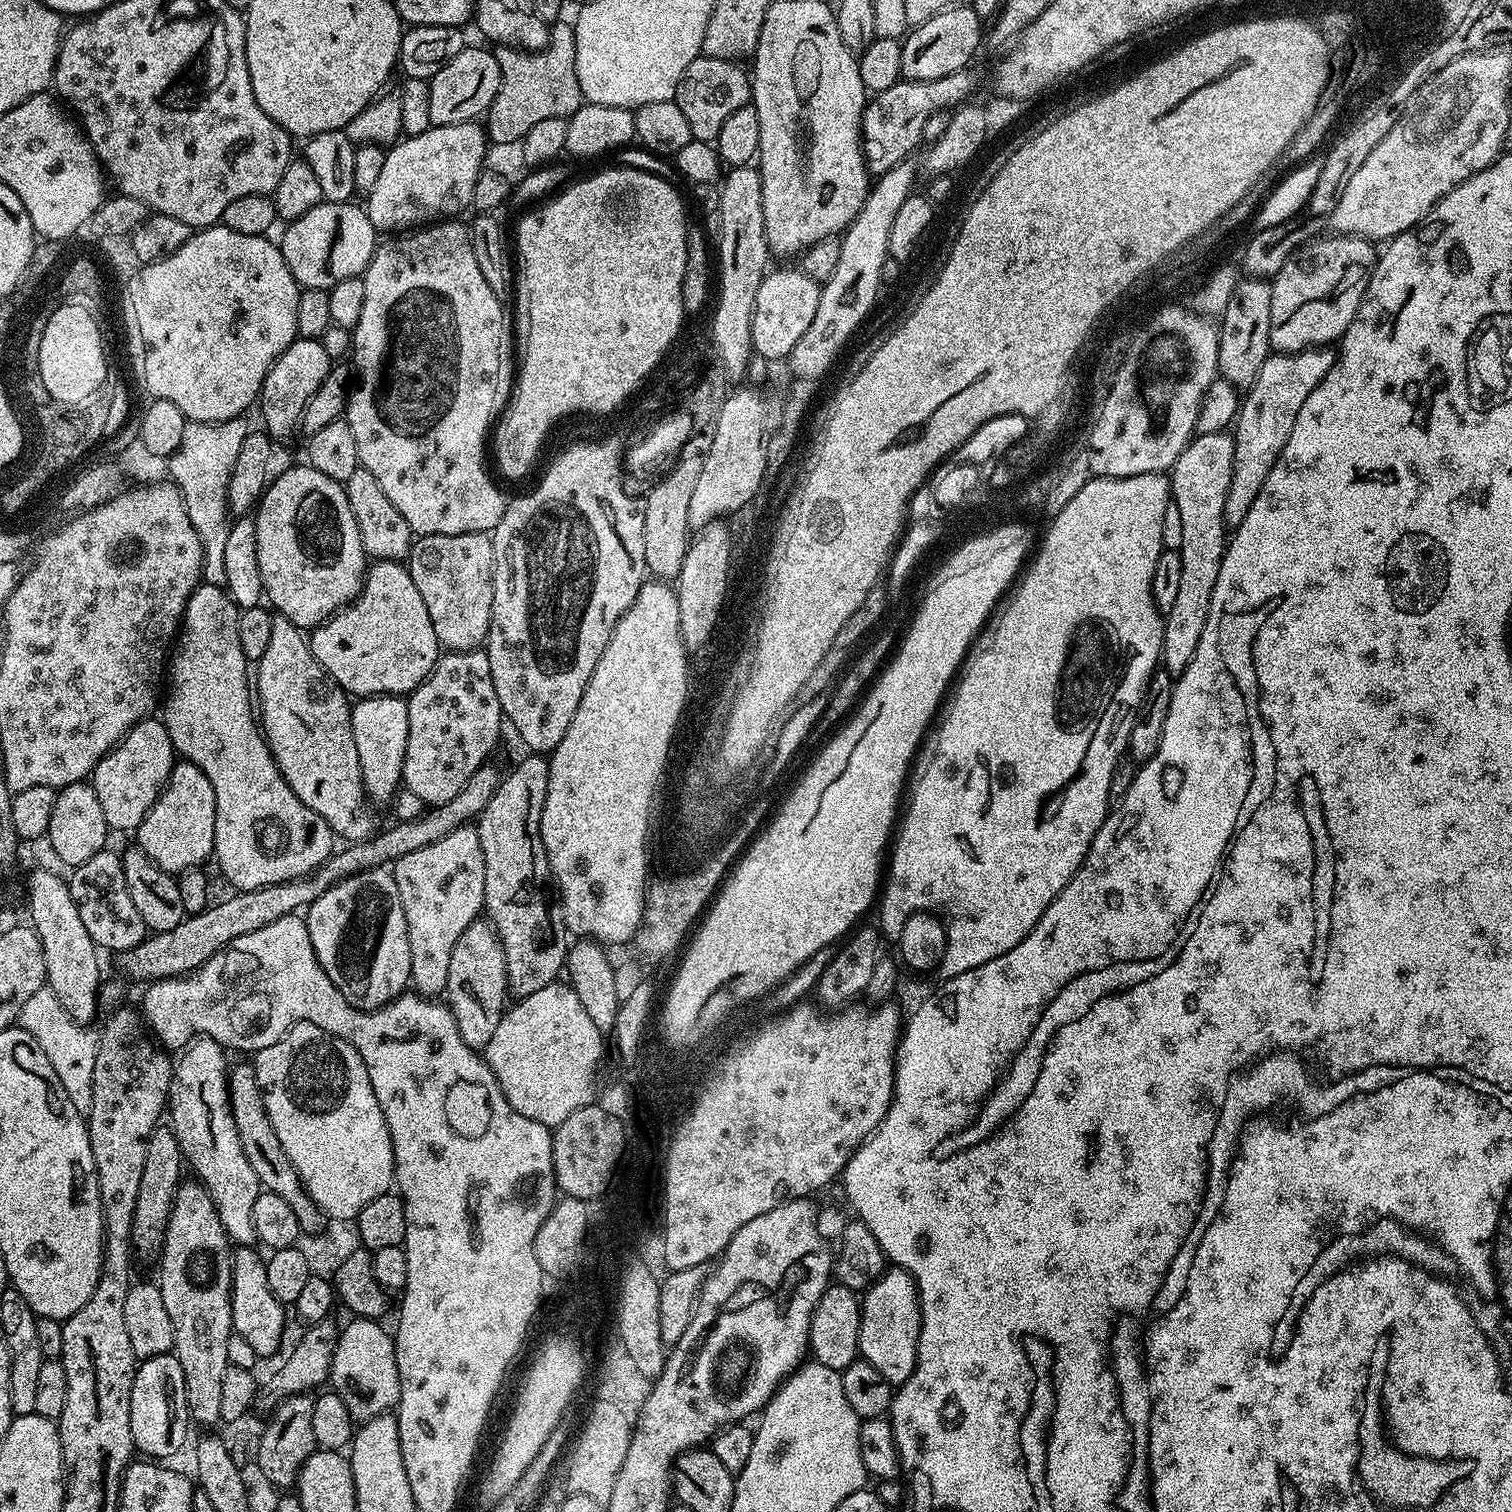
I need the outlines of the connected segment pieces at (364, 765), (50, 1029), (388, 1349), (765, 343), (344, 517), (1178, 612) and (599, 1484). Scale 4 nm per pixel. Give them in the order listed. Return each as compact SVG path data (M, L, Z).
M365 696L352 704L352 733L358 750L365 797L387 801L395 797L404 779L406 738L410 730L408 701L402 696Z
M47 986L40 988L38 994L33 994L26 1006L22 1006L18 1024L27 1030L34 1042L38 1042L38 1046L42 1046L42 1051L50 1061L50 1066L54 1066L54 1074L58 1074L58 1082L62 1082L62 1090L66 1090L74 1110L82 1114L88 1113L90 1102L94 1102L92 1079L94 1058L98 1058L99 1031L95 1027L77 1024L72 1020L70 1014L62 1010L52 989Z
M352 1318L336 1337L336 1349L332 1359L330 1388L346 1402L346 1410L350 1410L353 1421L363 1422L381 1416L383 1412L392 1412L400 1403L400 1379L398 1378L398 1362L396 1361L396 1342L391 1331L388 1332L372 1318Z
M799 267L769 271L758 286L752 311L752 351L761 360L783 361L798 346L798 338L806 334L818 310L821 285Z
M311 466L303 467L288 468L269 483L254 519L267 603L294 626L311 630L355 600L364 585L366 557L344 484Z
M1227 431L1199 434L1189 440L1170 469L1171 503L1178 506L1182 518L1182 546L1178 550L1182 558L1182 574L1174 606L1170 606L1164 616L1160 659L1163 671L1169 672L1173 678L1182 675L1190 666L1210 614L1210 598L1214 594L1214 582L1218 582L1218 570L1226 547L1224 511L1233 470L1234 439Z
M606 1397L598 1398L590 1408L572 1444L572 1456L566 1472L566 1489L570 1494L586 1494L599 1505L607 1507L614 1490L618 1472L625 1461L633 1434L632 1420L617 1405L609 1403Z

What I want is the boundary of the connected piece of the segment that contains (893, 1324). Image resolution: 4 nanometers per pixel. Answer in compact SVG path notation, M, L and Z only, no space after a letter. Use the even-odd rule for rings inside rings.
M885 1267L884 1273L868 1285L860 1301L860 1356L874 1366L874 1370L878 1370L888 1384L899 1386L910 1378L910 1374L914 1374L919 1337L920 1299L916 1284L906 1269Z

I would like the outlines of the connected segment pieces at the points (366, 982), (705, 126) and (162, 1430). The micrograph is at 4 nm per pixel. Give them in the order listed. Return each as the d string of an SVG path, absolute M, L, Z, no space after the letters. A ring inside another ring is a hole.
M383 867L360 872L327 888L320 897L306 908L306 923L310 934L310 946L314 946L316 961L326 970L330 982L356 1008L373 1012L383 1004L389 1004L405 995L410 974L410 942L406 938L406 914L402 910L402 898L398 898L398 886L391 871Z
M702 54L688 64L674 99L685 115L686 122L689 122L693 139L713 143L722 128L722 122L751 101L751 79L735 61Z
M175 1354L155 1356L143 1361L137 1367L134 1386L130 1390L130 1434L132 1446L141 1457L155 1458L162 1461L167 1455L175 1454L182 1450L182 1444L190 1436L190 1417L188 1415L188 1395L186 1394L186 1378L182 1374L182 1366Z

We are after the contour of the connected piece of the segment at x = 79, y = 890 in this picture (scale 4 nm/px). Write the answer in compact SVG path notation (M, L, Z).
M119 851L99 852L90 858L90 862L82 862L77 868L71 869L67 877L68 889L82 917L82 926L86 926L90 938L100 950L136 947L150 932L142 922L142 914L138 914L134 901L130 899L130 890L126 890L126 874L122 874L120 858Z

